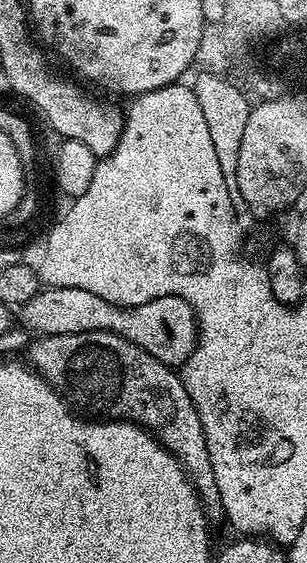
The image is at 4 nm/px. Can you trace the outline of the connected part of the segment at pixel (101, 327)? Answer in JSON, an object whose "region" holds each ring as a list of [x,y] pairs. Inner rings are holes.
{"region":[[[46,287],[18,309],[17,320],[20,327],[37,336],[111,331],[174,368],[184,365],[197,346],[197,318],[181,297],[157,297],[137,306],[117,306],[87,289]]]}

